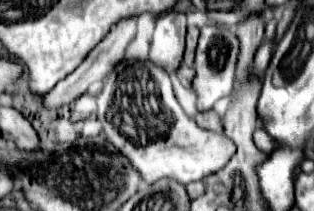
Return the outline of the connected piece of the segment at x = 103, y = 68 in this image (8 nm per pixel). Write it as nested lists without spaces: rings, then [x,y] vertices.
[[[128,16],[124,20],[120,20],[116,26],[112,26],[112,30],[106,34],[106,38],[102,38],[102,42],[98,42],[90,54],[82,60],[82,64],[72,72],[68,74],[64,80],[60,80],[48,94],[42,96],[42,106],[46,110],[56,110],[56,108],[62,108],[66,104],[72,104],[76,98],[80,98],[94,82],[100,82],[108,72],[110,72],[110,66],[114,66],[114,62],[120,62],[120,58],[124,56],[126,52],[126,46],[134,40],[136,36],[136,22],[138,18],[136,16]]]

